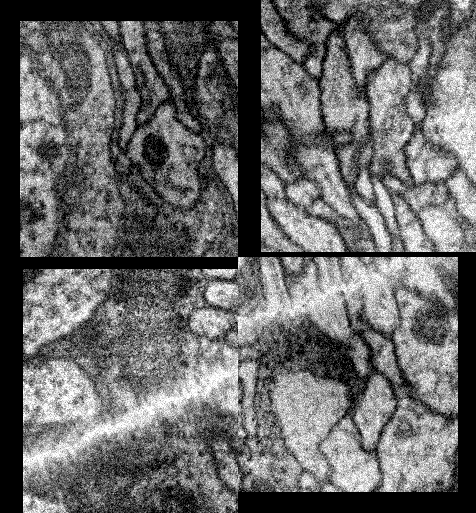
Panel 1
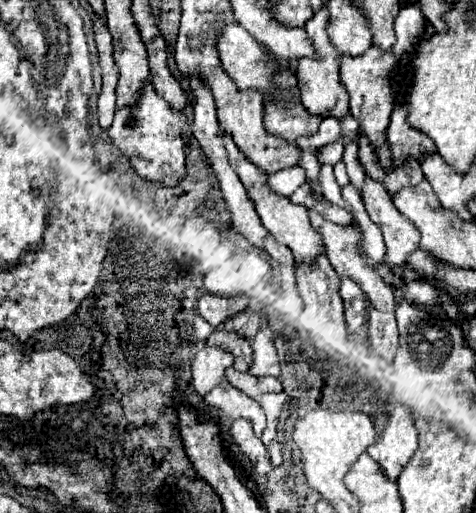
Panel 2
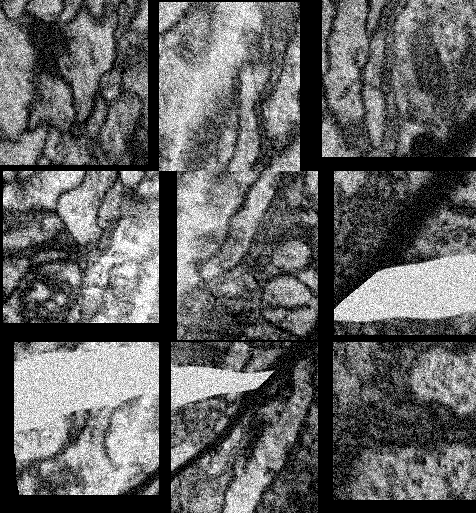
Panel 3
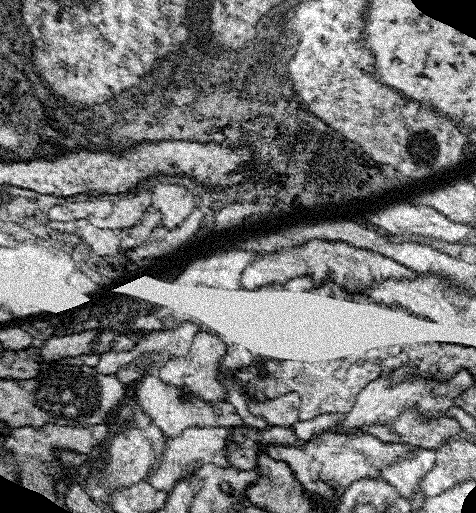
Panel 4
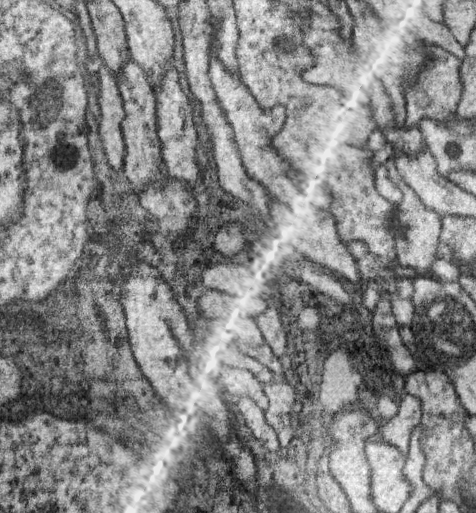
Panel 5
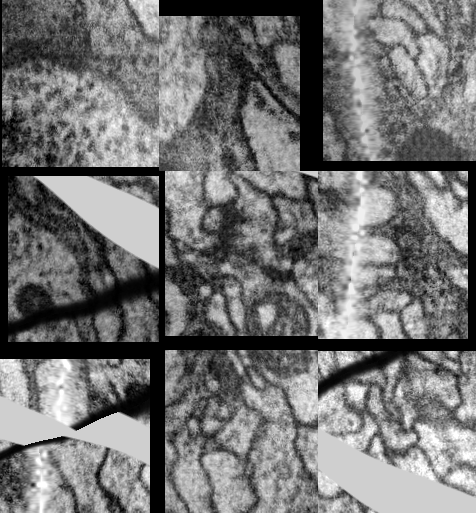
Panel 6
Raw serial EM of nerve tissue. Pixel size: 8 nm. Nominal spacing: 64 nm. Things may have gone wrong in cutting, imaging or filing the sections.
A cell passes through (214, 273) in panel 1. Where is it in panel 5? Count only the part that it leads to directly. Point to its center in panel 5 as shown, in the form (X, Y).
(229, 240)

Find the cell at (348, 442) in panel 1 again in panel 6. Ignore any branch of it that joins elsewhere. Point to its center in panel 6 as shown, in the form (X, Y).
(233, 494)

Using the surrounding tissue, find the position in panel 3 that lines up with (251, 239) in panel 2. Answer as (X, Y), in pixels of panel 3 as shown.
(242, 259)

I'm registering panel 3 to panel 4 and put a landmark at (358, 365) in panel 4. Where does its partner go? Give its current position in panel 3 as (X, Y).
(178, 55)

